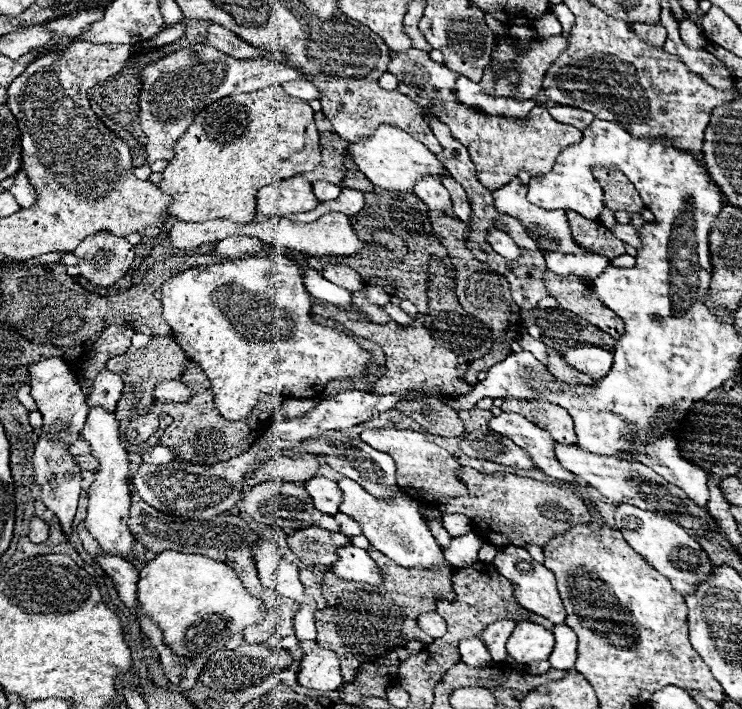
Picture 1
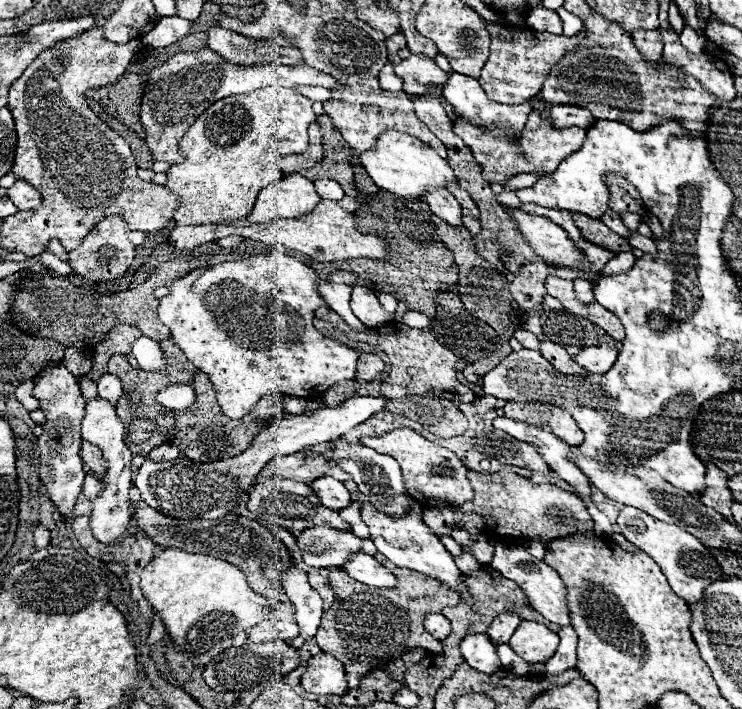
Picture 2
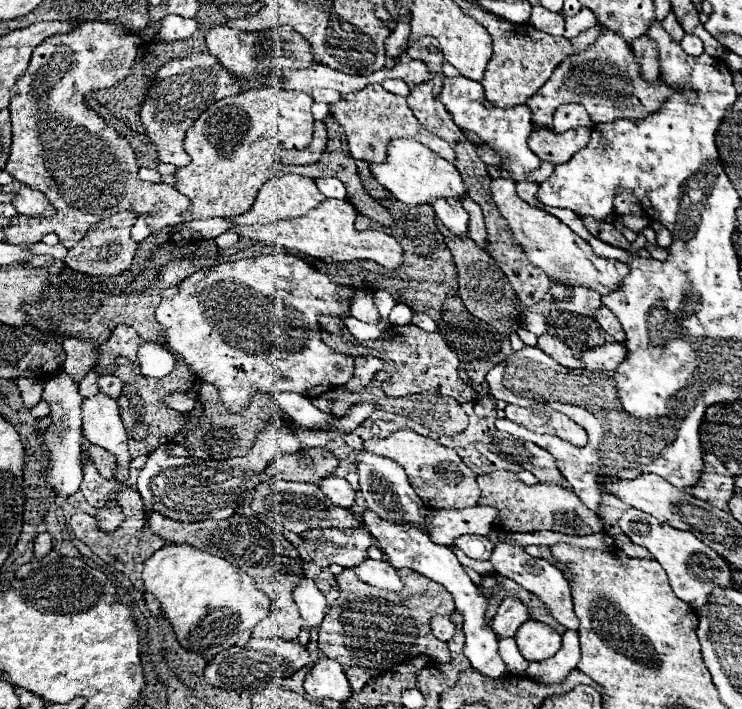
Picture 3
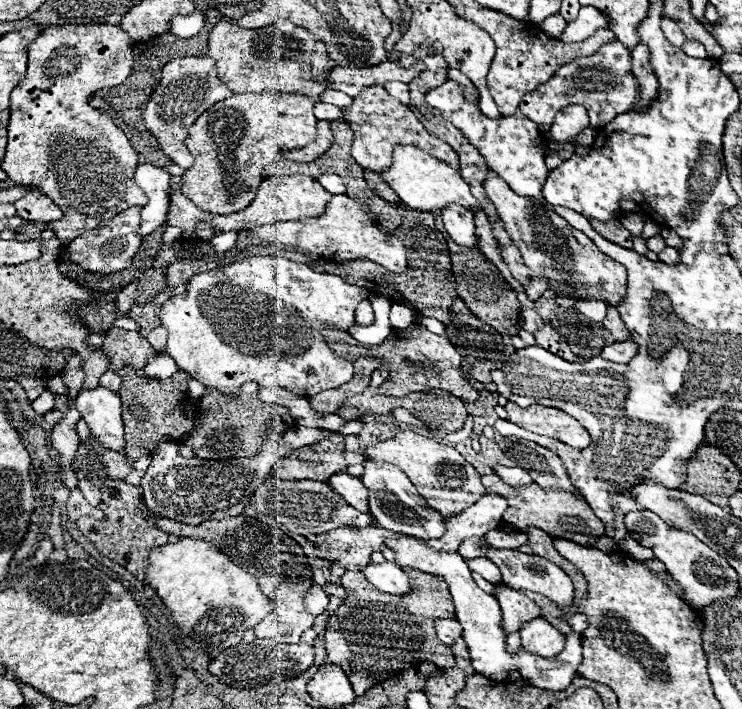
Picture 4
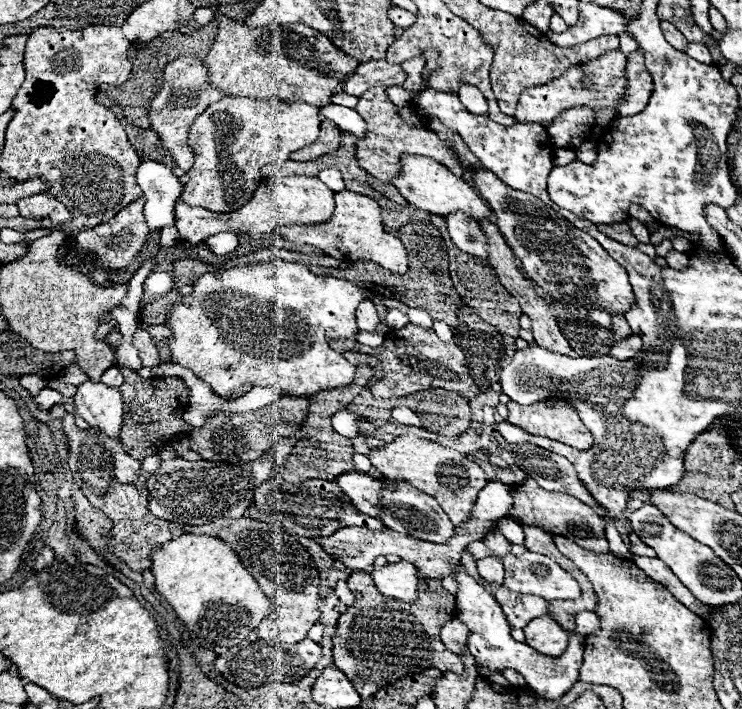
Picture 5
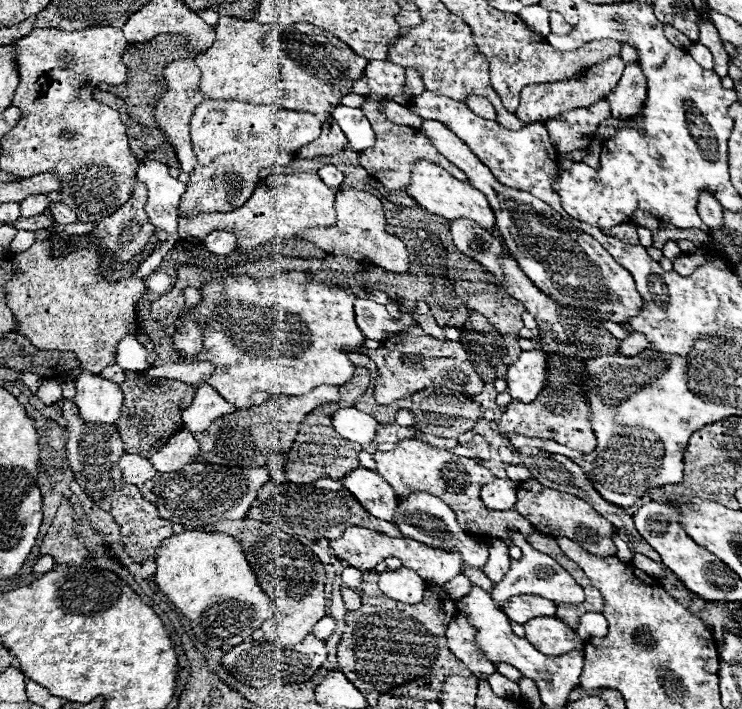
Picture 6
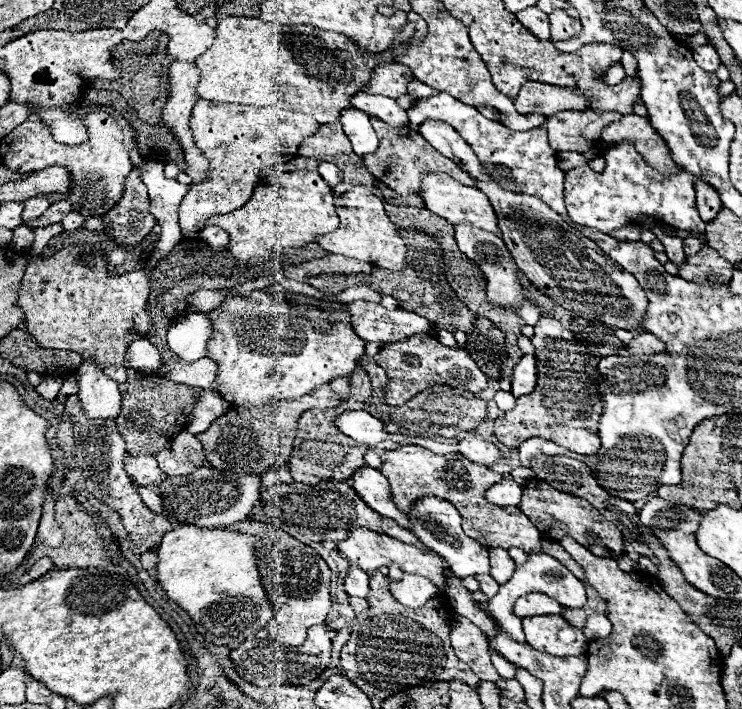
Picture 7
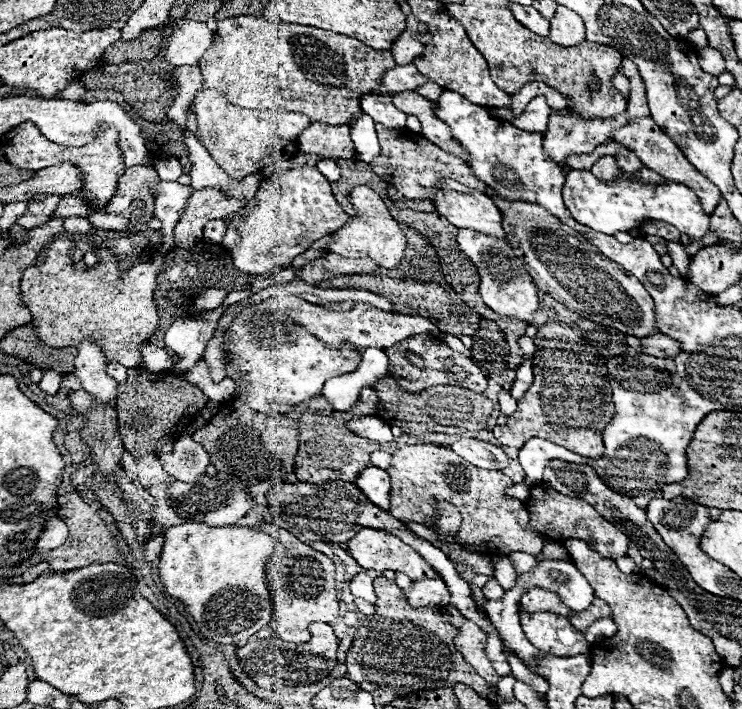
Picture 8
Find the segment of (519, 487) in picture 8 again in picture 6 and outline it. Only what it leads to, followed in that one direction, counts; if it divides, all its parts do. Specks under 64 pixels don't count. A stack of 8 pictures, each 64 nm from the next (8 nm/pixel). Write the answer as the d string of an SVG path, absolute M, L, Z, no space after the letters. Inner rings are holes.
M496 478L482 488L480 498L482 498L484 506L492 508L492 510L514 508L514 504L516 504L516 482Z

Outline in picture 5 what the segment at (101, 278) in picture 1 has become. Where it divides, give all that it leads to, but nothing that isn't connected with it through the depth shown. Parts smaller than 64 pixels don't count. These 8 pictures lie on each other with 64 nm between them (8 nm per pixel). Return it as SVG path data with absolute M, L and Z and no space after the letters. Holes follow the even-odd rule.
M144 198L128 204L124 210L120 210L114 218L110 218L106 224L98 224L92 230L84 230L76 236L76 250L80 256L88 256L92 260L94 266L100 268L110 268L110 270L118 270L118 268L126 268L132 264L134 256L140 252L142 244L146 242L148 236L148 228L142 216L142 208L144 208Z

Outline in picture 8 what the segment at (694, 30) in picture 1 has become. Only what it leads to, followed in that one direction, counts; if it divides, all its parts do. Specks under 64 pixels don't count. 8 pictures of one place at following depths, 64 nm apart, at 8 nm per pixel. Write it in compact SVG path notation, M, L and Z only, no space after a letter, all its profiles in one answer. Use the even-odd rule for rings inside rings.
M710 46L698 50L698 60L700 60L700 66L704 68L704 72L710 72L714 76L724 72L724 58L722 58L722 54L718 54Z

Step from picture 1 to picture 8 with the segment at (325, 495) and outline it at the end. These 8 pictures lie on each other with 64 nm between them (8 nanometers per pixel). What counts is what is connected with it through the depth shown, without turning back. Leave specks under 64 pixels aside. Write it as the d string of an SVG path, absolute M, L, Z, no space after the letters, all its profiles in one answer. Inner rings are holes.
M368 466L358 474L354 482L372 504L384 510L390 508L390 476L386 474L386 470Z

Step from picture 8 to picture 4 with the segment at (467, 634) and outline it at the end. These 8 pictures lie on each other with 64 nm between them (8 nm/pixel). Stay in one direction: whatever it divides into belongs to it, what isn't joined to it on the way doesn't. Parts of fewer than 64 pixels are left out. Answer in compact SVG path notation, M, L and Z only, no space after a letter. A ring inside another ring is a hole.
M442 618L442 620L436 620L434 628L436 628L438 638L440 638L446 646L452 646L452 642L462 636L462 626L460 626L456 620L444 620L444 618Z

